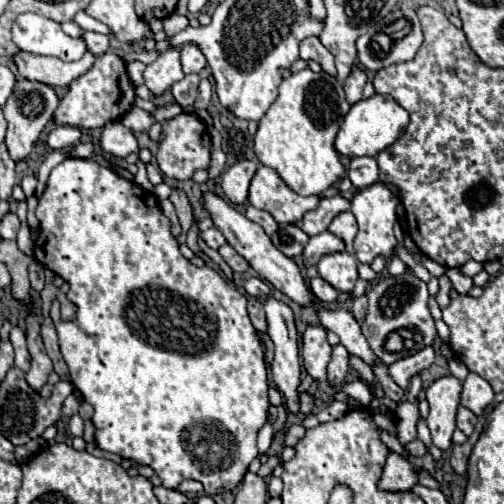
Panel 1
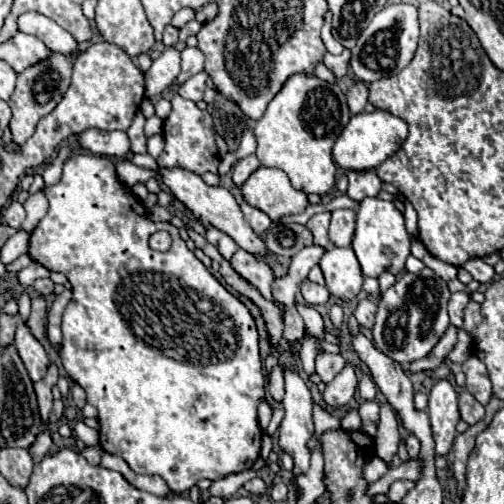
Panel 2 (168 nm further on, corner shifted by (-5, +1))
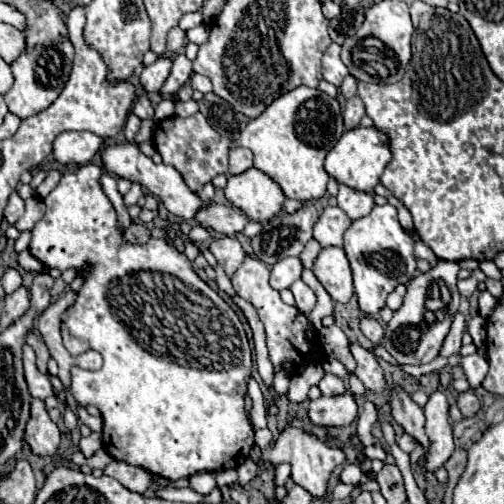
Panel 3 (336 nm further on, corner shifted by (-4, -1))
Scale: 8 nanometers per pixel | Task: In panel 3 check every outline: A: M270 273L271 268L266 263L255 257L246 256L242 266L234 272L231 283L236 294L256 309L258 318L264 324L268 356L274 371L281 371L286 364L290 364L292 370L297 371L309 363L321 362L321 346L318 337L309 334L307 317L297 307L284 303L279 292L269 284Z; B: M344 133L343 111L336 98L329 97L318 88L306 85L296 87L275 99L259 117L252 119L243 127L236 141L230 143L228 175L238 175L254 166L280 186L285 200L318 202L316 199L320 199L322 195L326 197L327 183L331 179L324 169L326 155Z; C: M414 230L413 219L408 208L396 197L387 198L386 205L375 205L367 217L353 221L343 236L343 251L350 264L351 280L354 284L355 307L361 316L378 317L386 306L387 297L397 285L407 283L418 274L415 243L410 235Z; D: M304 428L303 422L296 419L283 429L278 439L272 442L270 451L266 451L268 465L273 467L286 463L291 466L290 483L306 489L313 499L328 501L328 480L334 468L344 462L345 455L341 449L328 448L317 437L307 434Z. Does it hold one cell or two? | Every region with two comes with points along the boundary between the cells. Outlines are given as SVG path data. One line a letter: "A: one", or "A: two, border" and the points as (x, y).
A: one
B: two, border (230, 149), (236, 146), (245, 146), (251, 152), (253, 165)
C: two, border (387, 203), (395, 209), (399, 224), (409, 232)
D: one

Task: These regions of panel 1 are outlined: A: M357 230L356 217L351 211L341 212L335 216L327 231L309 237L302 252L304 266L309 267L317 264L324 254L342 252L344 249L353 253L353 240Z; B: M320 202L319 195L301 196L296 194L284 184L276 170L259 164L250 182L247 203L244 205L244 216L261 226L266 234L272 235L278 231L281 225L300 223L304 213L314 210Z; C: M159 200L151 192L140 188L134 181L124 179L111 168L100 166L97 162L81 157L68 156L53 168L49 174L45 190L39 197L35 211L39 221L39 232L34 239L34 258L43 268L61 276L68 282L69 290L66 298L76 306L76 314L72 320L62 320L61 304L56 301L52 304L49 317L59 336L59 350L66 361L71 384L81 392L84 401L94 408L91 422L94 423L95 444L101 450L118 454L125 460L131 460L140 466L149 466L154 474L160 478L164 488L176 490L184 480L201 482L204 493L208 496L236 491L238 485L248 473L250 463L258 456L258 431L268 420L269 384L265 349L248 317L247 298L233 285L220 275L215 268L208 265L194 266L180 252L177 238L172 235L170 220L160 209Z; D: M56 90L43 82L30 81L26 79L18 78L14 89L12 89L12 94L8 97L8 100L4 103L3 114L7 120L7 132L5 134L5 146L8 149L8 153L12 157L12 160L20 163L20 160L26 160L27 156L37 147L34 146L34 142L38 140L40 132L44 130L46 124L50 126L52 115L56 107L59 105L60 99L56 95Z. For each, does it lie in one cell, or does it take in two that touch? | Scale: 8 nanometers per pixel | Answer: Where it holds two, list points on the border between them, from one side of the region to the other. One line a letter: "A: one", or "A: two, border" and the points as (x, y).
A: two, border (326, 231), (330, 231), (337, 236), (343, 242), (345, 248)
B: two, border (246, 203), (267, 211), (280, 225)
C: one
D: one

